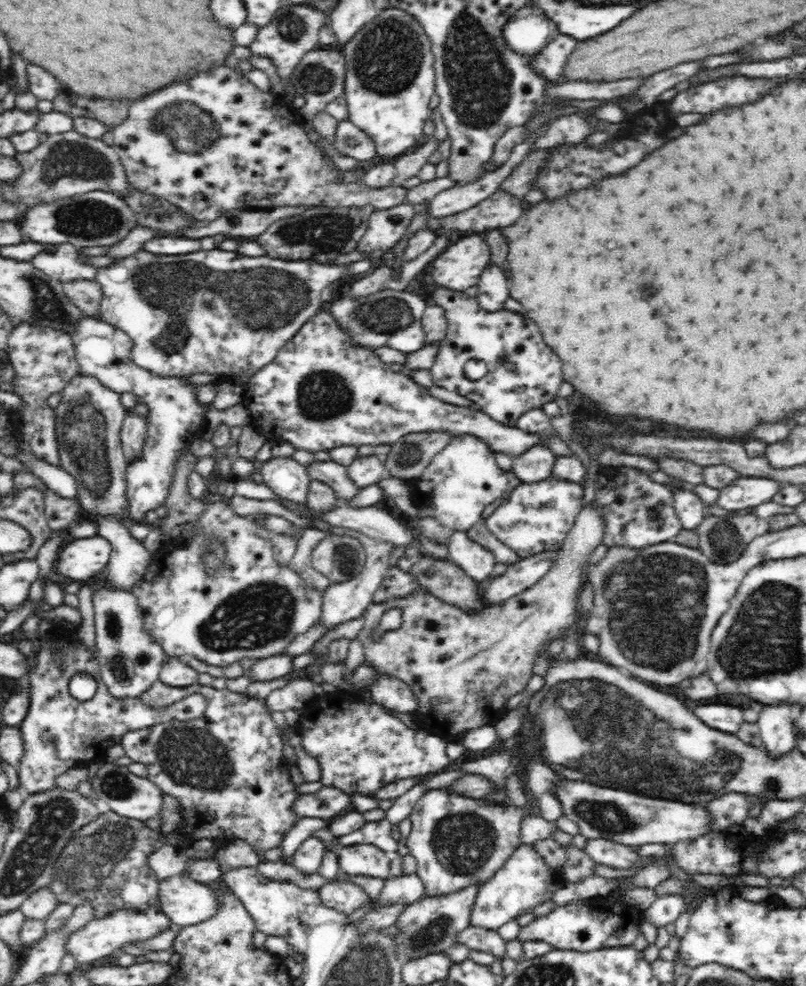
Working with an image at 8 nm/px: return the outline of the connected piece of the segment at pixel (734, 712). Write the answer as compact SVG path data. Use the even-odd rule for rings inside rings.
M700 704L694 708L694 714L704 724L729 733L738 732L740 725L745 721L740 708L726 704Z

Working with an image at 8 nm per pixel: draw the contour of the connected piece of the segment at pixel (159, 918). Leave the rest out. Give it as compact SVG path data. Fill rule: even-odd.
M156 900L156 904L153 904L148 911L142 911L140 914L126 910L113 912L112 915L104 916L101 919L93 918L82 928L67 936L64 948L67 953L70 952L74 956L76 964L88 964L102 957L112 956L116 949L120 949L126 944L147 941L162 931L170 929L170 926L174 925L168 916L162 912L159 900Z

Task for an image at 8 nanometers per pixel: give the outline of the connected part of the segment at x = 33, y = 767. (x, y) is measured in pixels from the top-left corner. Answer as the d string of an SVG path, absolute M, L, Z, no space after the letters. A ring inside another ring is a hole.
M60 632L56 642L58 652L52 652L46 644L40 644L40 650L32 658L30 670L24 676L31 693L26 716L18 726L24 754L17 766L17 774L20 784L30 794L52 790L56 778L74 766L82 768L106 761L106 750L114 744L121 744L121 738L127 732L174 719L197 719L207 708L206 698L198 693L191 693L174 706L162 709L146 705L140 697L114 698L102 680L96 654L86 650L76 634ZM76 673L90 673L97 682L97 692L91 700L78 701L70 695L70 679ZM76 760L83 760L82 764Z

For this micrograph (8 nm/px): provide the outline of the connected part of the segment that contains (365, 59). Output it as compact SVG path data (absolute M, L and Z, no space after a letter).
M388 8L379 11L378 16L367 22L343 44L341 53L346 65L343 97L347 103L347 118L375 145L375 155L380 158L404 155L404 151L422 140L424 124L431 117L430 100L435 93L435 56L422 25L409 12L400 9Z

